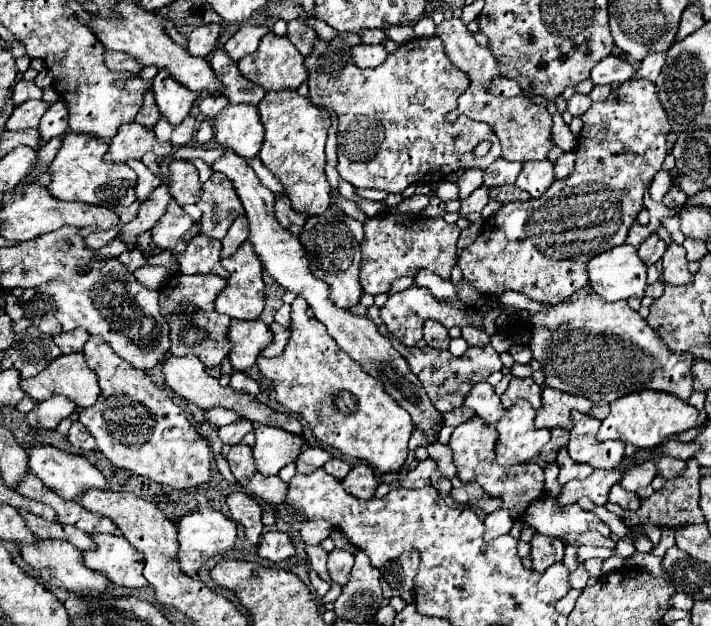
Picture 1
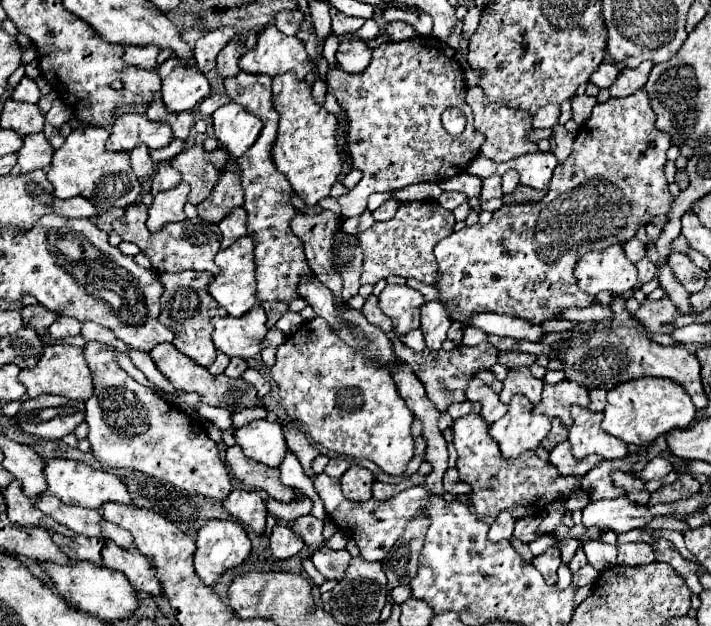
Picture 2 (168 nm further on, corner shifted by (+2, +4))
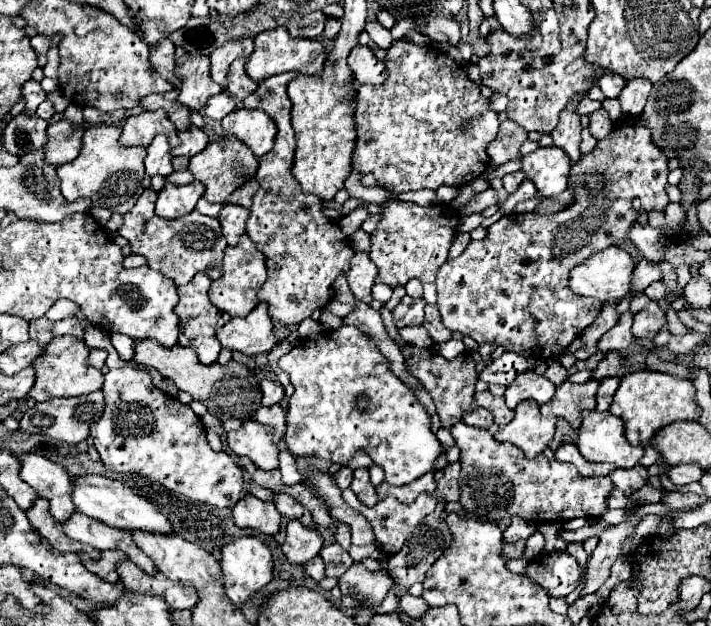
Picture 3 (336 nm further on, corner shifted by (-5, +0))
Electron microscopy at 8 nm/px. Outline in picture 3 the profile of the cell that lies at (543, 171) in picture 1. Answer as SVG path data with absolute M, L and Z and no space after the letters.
M555 145L553 147L539 147L533 153L523 157L523 171L525 171L527 179L531 179L535 183L541 197L555 197L555 195L563 193L567 189L569 169L571 169L571 159L567 157L565 151L561 151Z

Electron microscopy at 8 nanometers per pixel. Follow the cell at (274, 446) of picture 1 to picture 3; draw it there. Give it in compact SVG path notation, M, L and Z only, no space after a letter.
M249 419L237 431L227 433L227 445L235 455L249 457L259 469L277 469L279 449L271 443L271 431Z

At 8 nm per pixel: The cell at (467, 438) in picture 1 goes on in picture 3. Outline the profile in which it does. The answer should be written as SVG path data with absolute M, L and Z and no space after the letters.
M455 423L451 427L455 445L461 451L461 507L473 519L495 521L505 529L511 517L521 517L531 523L569 521L575 517L595 519L607 509L607 497L613 491L609 477L581 477L569 463L547 459L543 453L527 461L523 451L509 443L499 443L487 429Z

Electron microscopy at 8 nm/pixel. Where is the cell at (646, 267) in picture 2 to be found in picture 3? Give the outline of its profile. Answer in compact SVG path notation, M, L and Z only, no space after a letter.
M655 281L655 283L651 283L643 293L645 293L649 299L659 301L659 299L665 299L665 295L667 295L667 287L663 285L663 281Z

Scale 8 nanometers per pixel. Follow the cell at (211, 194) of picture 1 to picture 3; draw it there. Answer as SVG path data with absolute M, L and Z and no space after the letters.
M251 179L243 187L239 187L239 191L233 191L233 195L227 199L227 203L235 203L235 205L241 205L241 207L249 209L251 207L251 199L257 193L257 189L259 189L259 183L255 179Z

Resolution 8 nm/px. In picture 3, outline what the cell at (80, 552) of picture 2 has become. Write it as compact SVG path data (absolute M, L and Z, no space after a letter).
M103 551L101 553L101 559L93 561L91 557L83 557L83 565L99 575L103 581L109 581L109 583L117 583L119 581L119 575L117 575L117 565L123 563L127 557L121 553L121 551Z

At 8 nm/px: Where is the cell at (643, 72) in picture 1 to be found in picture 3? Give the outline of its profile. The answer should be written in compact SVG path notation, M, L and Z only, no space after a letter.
M647 79L627 81L625 89L619 95L623 115L625 117L639 117L643 113L643 107L645 107L645 101L649 97L649 91L651 91L651 83L647 83Z

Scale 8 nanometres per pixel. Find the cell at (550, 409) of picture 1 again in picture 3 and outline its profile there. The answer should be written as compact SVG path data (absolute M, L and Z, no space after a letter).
M589 379L587 383L571 383L565 381L557 387L553 399L540 406L543 416L555 415L563 417L571 423L573 429L579 429L581 425L581 411L595 409L595 393L597 393L599 381Z

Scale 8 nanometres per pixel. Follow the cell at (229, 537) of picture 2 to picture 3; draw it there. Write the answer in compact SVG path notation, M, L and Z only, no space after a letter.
M239 537L233 543L225 545L221 551L221 569L225 579L225 593L237 605L245 605L259 589L263 589L273 579L273 557L267 545L257 537Z

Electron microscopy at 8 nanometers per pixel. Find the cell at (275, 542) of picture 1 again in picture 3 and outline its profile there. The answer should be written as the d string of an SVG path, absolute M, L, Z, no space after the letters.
M299 519L287 523L287 537L283 543L283 553L291 563L305 563L319 555L323 539L315 527L305 527Z

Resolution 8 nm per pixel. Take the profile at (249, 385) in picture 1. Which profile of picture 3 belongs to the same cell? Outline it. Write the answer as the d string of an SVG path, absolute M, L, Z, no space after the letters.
M261 381L261 391L263 391L261 405L275 405L275 403L279 403L285 397L283 387L273 383L273 381Z

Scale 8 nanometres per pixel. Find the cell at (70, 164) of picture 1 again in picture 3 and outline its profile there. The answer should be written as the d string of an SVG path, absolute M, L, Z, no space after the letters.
M91 125L83 135L83 147L77 159L57 167L61 179L61 193L67 201L87 197L97 207L111 209L113 213L127 213L143 193L143 159L145 147L123 147L119 143L121 129L115 125Z

